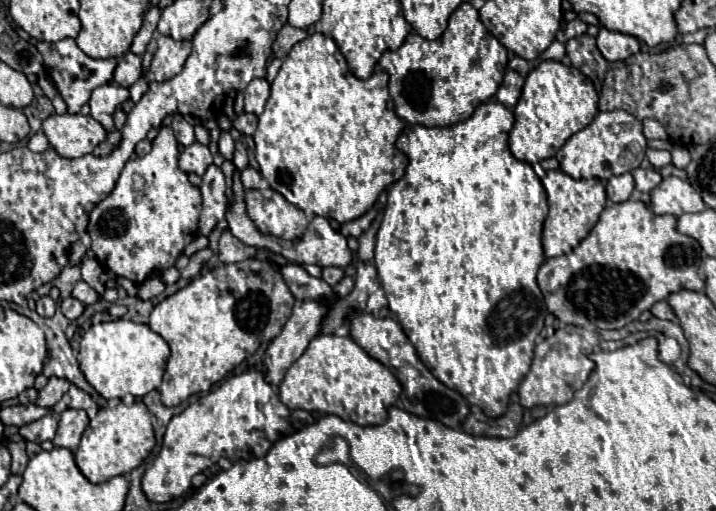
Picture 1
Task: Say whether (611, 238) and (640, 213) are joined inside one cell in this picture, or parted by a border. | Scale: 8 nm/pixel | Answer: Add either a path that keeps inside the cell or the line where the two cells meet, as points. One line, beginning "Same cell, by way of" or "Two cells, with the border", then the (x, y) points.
Same cell, by way of (612, 223), (635, 221)

